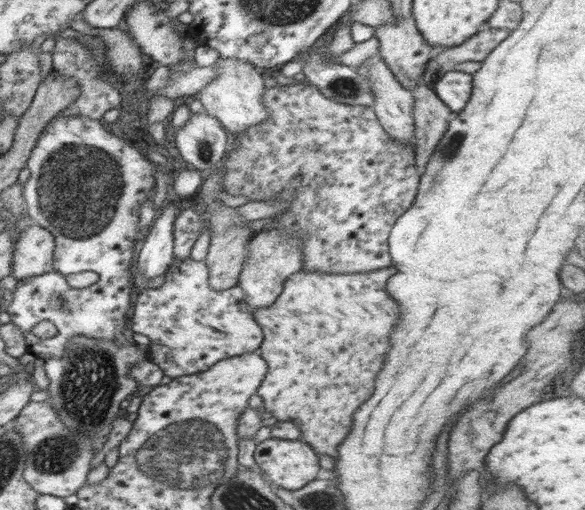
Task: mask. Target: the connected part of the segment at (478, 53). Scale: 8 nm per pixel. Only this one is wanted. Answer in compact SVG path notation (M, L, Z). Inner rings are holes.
M483 28L479 30L477 34L471 36L463 44L459 46L449 47L446 51L443 51L437 55L434 60L435 64L439 66L442 64L443 72L449 72L454 70L454 66L460 62L483 62L487 58L487 55L502 41L507 38L510 33L508 30L501 30L499 28Z

